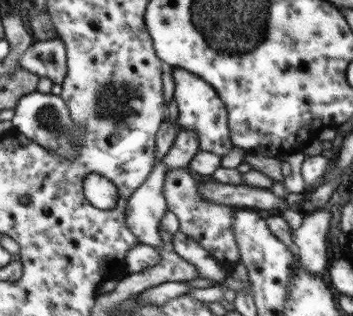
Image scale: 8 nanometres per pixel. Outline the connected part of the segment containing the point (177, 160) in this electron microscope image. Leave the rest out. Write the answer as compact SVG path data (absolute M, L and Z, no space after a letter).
M180 128L174 144L160 162L164 163L166 172L174 171L174 169L186 169L189 167L192 157L198 153L200 145L201 139L198 138L198 133Z

